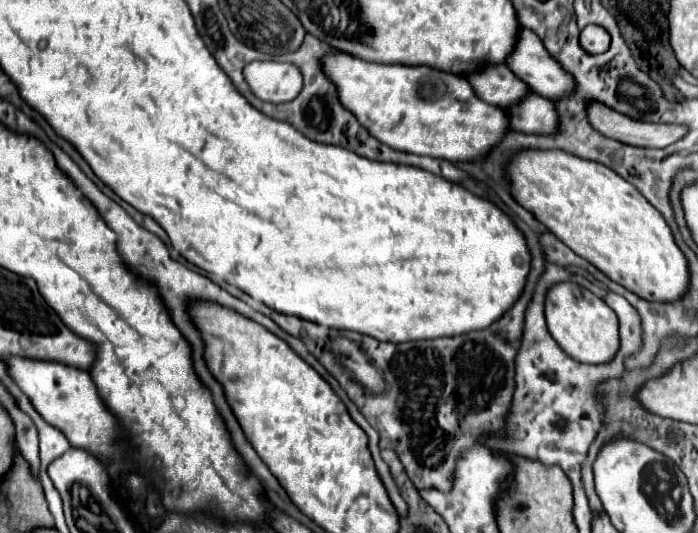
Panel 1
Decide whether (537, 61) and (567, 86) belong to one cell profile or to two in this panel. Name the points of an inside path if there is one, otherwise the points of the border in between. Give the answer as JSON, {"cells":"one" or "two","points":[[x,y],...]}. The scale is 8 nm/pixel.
{"cells":"one","points":[[549,69]]}

